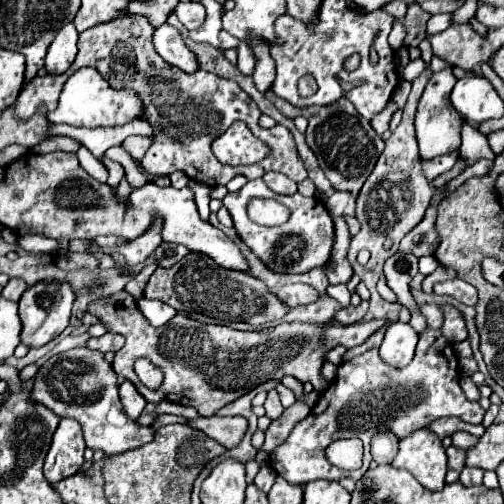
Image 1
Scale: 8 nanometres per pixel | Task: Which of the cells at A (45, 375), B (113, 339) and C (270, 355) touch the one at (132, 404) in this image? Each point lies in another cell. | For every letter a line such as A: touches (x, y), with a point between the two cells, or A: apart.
A: touches (122, 405)
B: apart
C: touches (137, 390)

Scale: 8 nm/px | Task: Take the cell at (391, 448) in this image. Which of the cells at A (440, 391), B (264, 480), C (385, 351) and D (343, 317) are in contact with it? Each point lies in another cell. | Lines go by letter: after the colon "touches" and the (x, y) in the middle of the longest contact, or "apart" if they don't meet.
A: touches (375, 435)
B: apart
C: apart
D: apart

